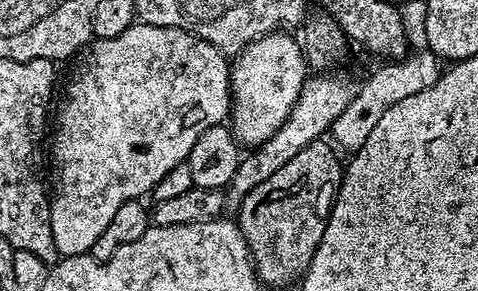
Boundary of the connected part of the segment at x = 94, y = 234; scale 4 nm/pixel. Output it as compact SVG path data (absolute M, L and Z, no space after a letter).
M138 22L137 24L130 26L125 32L120 32L120 36L112 36L111 38L94 38L81 51L80 57L77 59L78 67L74 70L74 75L70 78L70 83L66 86L66 99L62 102L62 107L58 110L58 127L53 127L52 130L52 142L54 138L54 154L52 150L52 170L58 173L58 187L53 187L52 197L50 200L50 219L52 220L52 240L56 240L56 248L59 255L64 258L71 258L77 254L90 254L93 251L96 240L100 237L100 232L104 232L104 228L108 228L108 224L112 220L112 216L116 216L116 212L120 209L120 204L128 204L128 200L133 198L142 200L147 197L153 191L156 184L160 184L160 180L164 180L164 176L168 176L168 172L172 172L172 168L183 165L186 158L192 152L192 144L196 144L196 140L200 136L200 132L204 132L208 128L213 126L221 126L230 118L230 68L231 63L228 61L227 55L221 54L212 44L208 44L204 40L200 40L194 34L189 34L186 30L180 28L168 28L167 26L153 26L147 22Z

